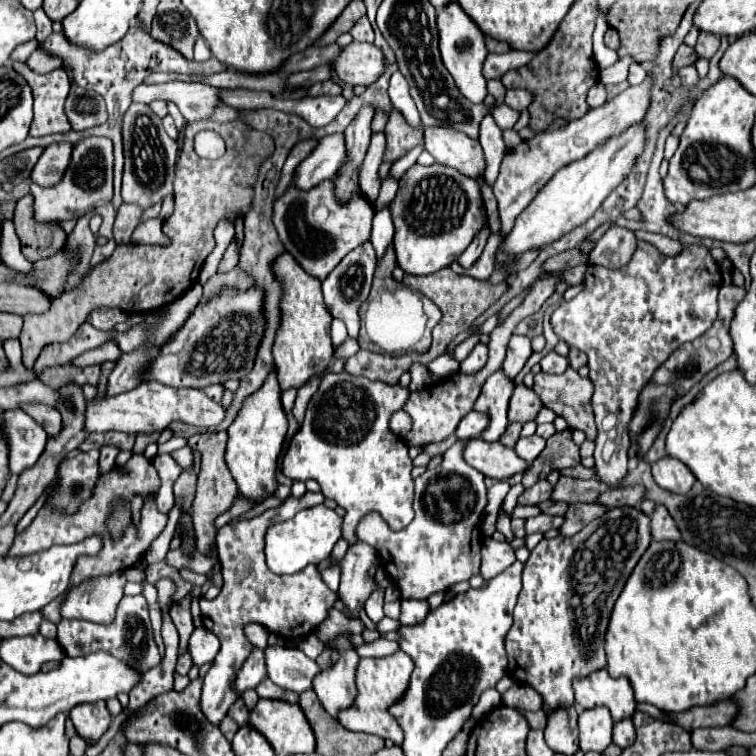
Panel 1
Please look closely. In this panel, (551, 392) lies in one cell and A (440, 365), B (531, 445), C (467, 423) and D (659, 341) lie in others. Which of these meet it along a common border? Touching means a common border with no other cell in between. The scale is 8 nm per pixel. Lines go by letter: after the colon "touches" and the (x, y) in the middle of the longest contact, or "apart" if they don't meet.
A: apart
B: apart
C: apart
D: touches (592, 407)

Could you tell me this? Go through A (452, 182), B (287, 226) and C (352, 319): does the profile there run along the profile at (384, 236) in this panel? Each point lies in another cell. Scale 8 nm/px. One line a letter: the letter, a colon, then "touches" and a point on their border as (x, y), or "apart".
A: touches (392, 223)
B: touches (371, 225)
C: touches (374, 250)

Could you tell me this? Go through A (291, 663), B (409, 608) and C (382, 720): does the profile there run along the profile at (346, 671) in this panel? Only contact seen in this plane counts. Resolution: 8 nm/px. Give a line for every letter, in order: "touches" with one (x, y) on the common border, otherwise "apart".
A: touches (315, 678)
B: apart
C: touches (356, 691)

